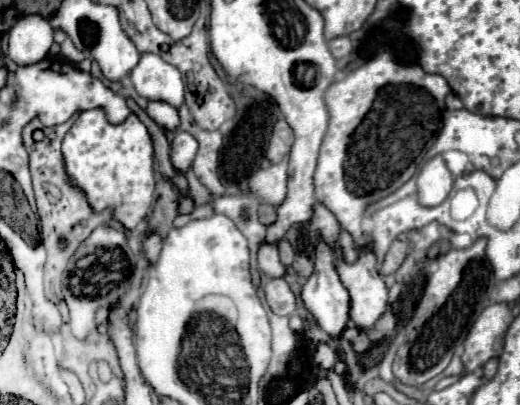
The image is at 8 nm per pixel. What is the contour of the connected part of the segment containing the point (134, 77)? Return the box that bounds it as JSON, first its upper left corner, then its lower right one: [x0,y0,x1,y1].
[128,53,184,107]

